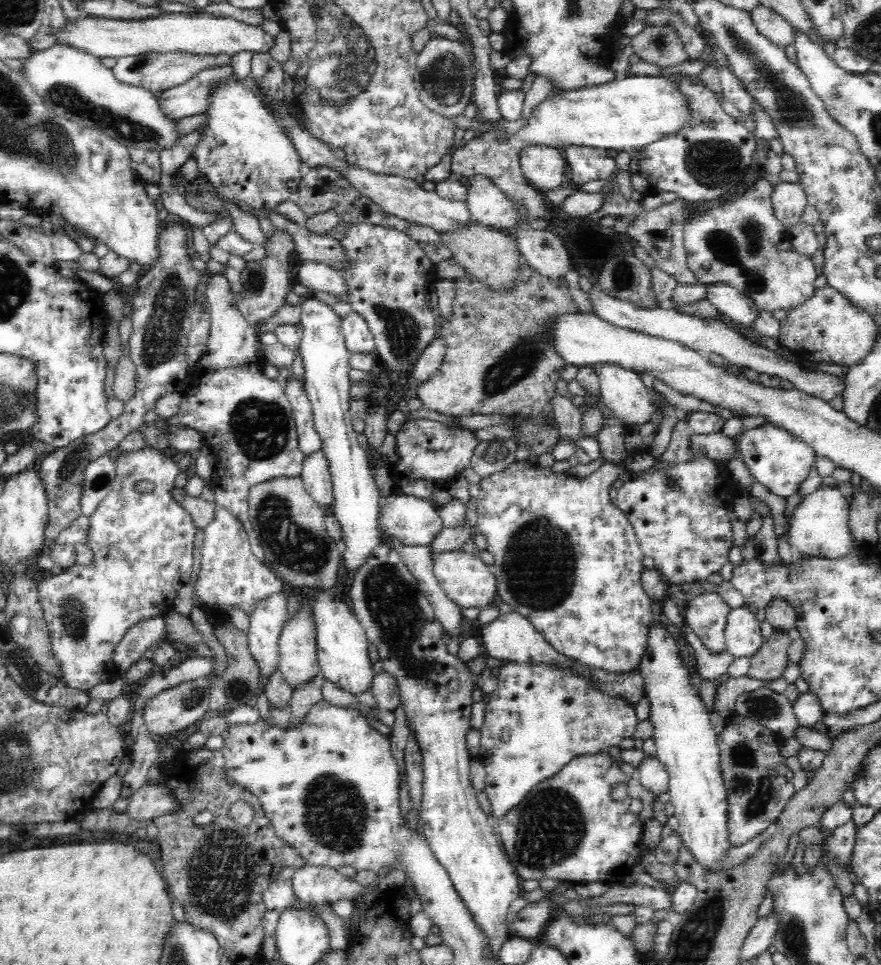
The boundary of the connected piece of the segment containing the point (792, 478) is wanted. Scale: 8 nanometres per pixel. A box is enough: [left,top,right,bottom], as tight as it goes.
[739,423,816,499]

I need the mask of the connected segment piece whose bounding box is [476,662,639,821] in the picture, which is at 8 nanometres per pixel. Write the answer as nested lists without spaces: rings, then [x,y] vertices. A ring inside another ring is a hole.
[[[510,662],[502,666],[499,670],[498,684],[496,690],[492,692],[486,700],[485,717],[483,725],[481,726],[481,744],[480,753],[476,759],[484,765],[485,768],[485,794],[490,804],[491,818],[495,818],[496,821],[500,820],[502,816],[506,816],[506,812],[510,812],[519,802],[524,800],[524,797],[532,790],[532,787],[539,784],[544,779],[554,776],[565,764],[568,764],[572,757],[580,756],[588,753],[606,753],[610,747],[619,746],[621,741],[625,738],[632,738],[635,728],[638,726],[639,720],[635,715],[635,709],[627,704],[621,702],[621,700],[614,700],[609,696],[604,696],[599,690],[595,690],[593,686],[586,684],[584,680],[569,674],[567,670],[558,670],[557,668],[550,668],[545,664],[516,664]]]

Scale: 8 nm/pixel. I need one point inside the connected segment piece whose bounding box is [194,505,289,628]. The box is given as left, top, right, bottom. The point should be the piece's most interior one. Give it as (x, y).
(231, 576)

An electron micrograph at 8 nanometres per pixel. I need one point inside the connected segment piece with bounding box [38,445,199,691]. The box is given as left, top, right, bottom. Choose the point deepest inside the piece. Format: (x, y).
(142, 543)

